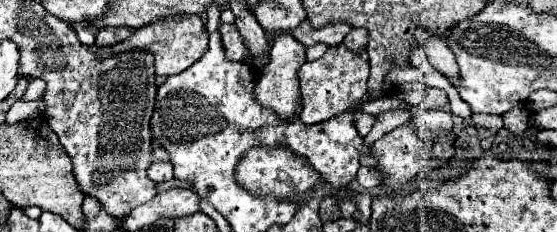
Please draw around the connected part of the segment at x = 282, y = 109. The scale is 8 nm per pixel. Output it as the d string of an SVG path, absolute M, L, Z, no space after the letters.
M290 34L278 36L278 40L274 40L274 44L272 44L270 62L268 62L260 82L254 88L254 100L258 100L258 104L262 104L264 108L270 108L272 112L276 112L276 116L280 116L282 122L290 122L296 114L298 104L302 104L298 70L302 68L304 62L306 62L306 46L296 44L294 36L290 36Z

